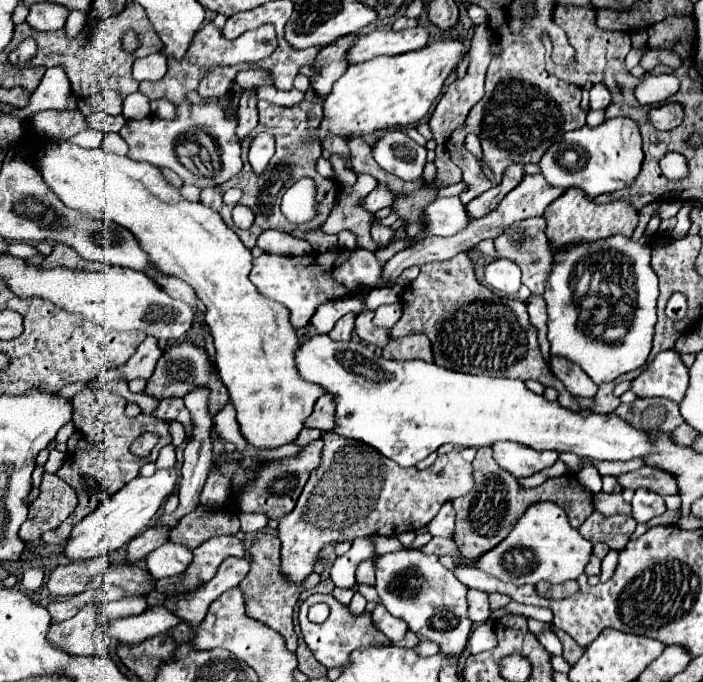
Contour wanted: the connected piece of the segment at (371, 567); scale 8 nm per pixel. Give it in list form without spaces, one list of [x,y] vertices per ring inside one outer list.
[[[371,560],[359,564],[357,568],[357,582],[359,584],[375,584],[375,564]]]

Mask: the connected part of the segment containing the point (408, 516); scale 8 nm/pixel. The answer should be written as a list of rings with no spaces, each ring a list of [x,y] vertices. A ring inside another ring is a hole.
[[[323,432],[321,440],[323,440],[323,452],[319,468],[311,472],[309,482],[305,484],[297,500],[295,510],[279,520],[281,572],[287,574],[293,582],[303,582],[313,572],[325,542],[341,542],[341,538],[353,542],[359,536],[375,536],[375,534],[397,536],[401,532],[419,530],[437,516],[439,508],[447,500],[467,494],[473,486],[471,476],[473,468],[469,462],[461,458],[459,450],[439,454],[435,464],[431,464],[425,470],[417,470],[417,468],[401,468],[393,460],[387,460],[383,454],[375,452],[375,448],[359,444],[359,440],[347,440],[345,436],[339,436],[335,432]]]

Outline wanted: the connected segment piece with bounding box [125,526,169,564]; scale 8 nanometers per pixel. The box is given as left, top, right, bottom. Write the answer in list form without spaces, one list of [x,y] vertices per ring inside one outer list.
[[[157,526],[147,528],[147,530],[141,532],[137,538],[131,540],[131,544],[129,544],[129,548],[127,548],[127,558],[125,558],[125,562],[133,564],[133,562],[145,558],[151,550],[159,548],[161,544],[165,544],[167,538],[169,538],[169,534],[163,534],[163,532],[161,532],[161,526],[159,526],[159,528],[157,528]]]

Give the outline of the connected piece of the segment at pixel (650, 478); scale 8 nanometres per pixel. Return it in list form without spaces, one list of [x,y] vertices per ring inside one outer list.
[[[643,466],[639,470],[621,474],[621,476],[617,476],[617,480],[623,488],[633,488],[635,490],[635,488],[645,486],[653,492],[659,492],[661,496],[679,496],[677,480],[669,472],[663,472],[655,466]]]

